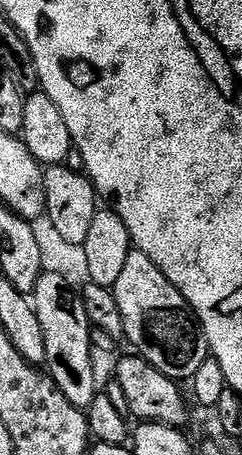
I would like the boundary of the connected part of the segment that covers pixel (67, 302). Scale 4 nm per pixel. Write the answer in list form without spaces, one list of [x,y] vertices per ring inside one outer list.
[[[42,270],[39,281],[33,290],[31,302],[33,312],[39,317],[39,326],[43,329],[43,345],[47,345],[44,366],[47,368],[49,378],[55,381],[55,385],[63,393],[63,397],[67,397],[67,401],[71,401],[71,405],[82,409],[89,408],[93,399],[99,394],[99,388],[97,388],[97,375],[93,372],[95,350],[92,345],[91,326],[87,313],[84,311],[82,296],[58,274]]]

